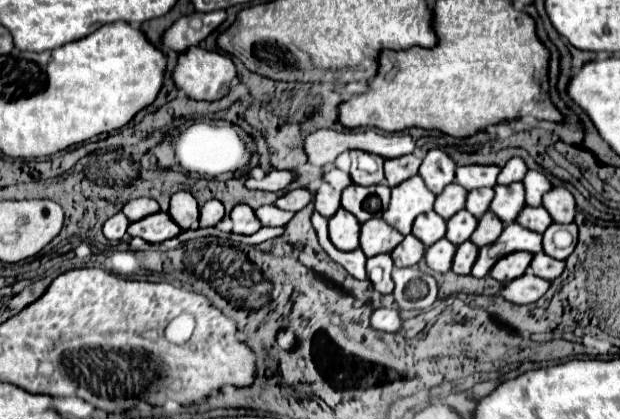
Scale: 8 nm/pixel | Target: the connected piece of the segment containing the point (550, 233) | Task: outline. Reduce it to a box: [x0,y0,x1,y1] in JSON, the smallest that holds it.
[542,223,578,259]

